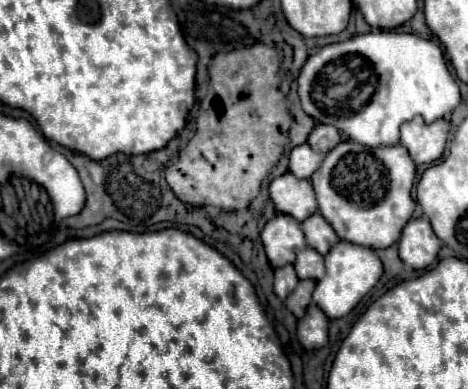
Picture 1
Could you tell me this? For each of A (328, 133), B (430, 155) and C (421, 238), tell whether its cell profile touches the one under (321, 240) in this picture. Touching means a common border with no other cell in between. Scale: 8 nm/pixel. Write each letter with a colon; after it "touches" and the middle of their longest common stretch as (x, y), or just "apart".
A: apart
B: apart
C: apart

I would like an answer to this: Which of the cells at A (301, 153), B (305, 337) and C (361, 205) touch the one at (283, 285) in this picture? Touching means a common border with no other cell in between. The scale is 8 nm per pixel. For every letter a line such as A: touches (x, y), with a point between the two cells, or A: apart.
A: apart
B: apart
C: apart

